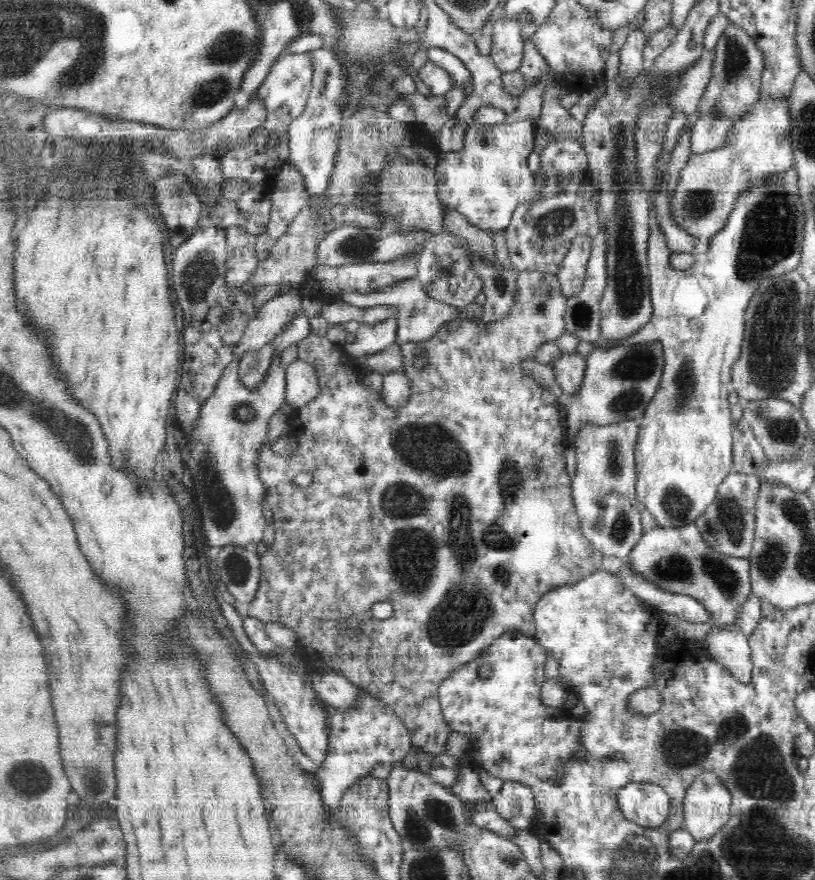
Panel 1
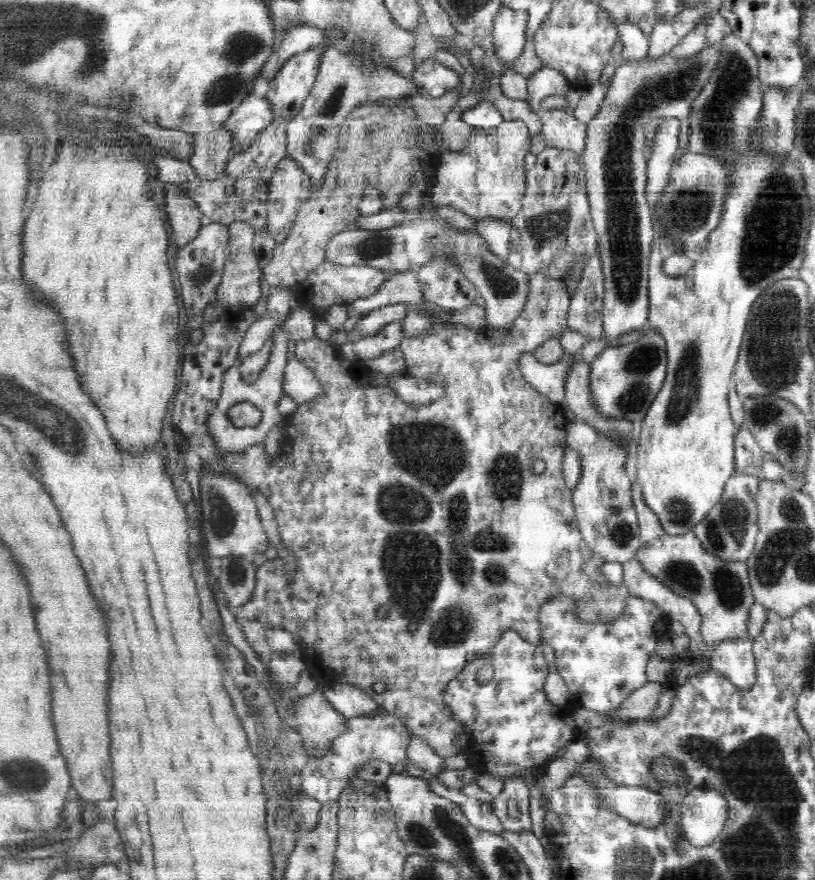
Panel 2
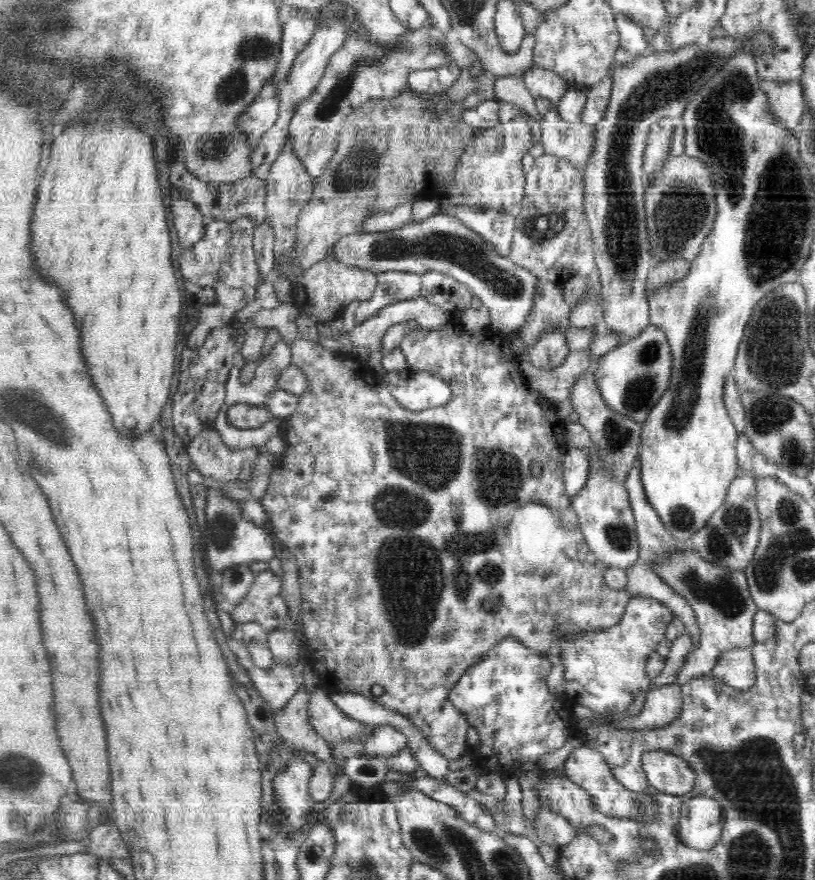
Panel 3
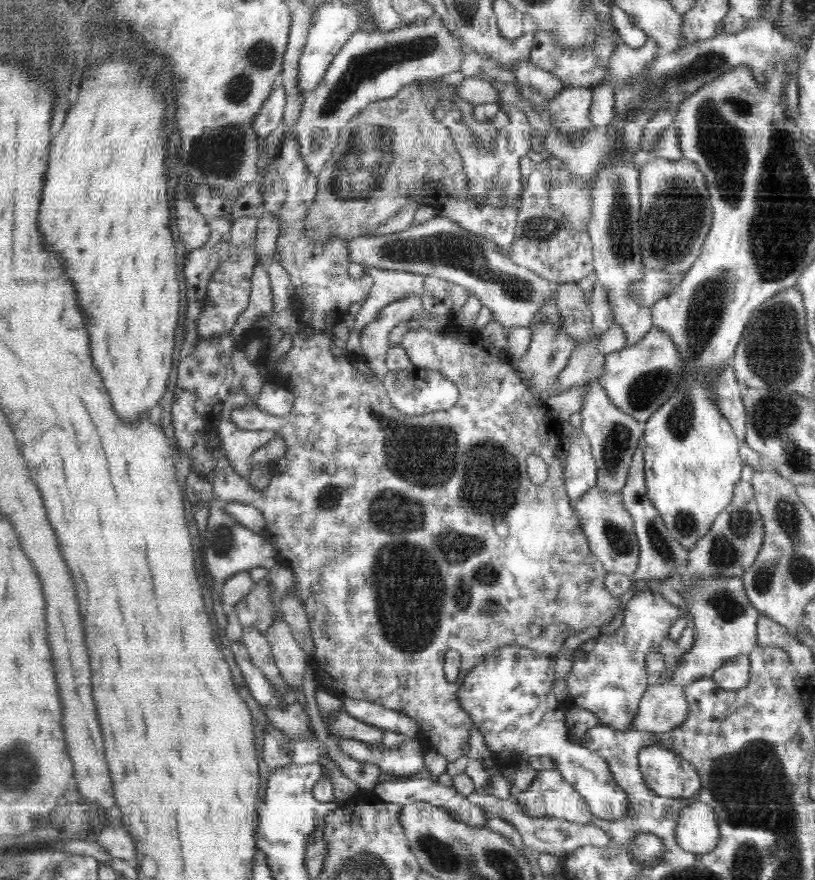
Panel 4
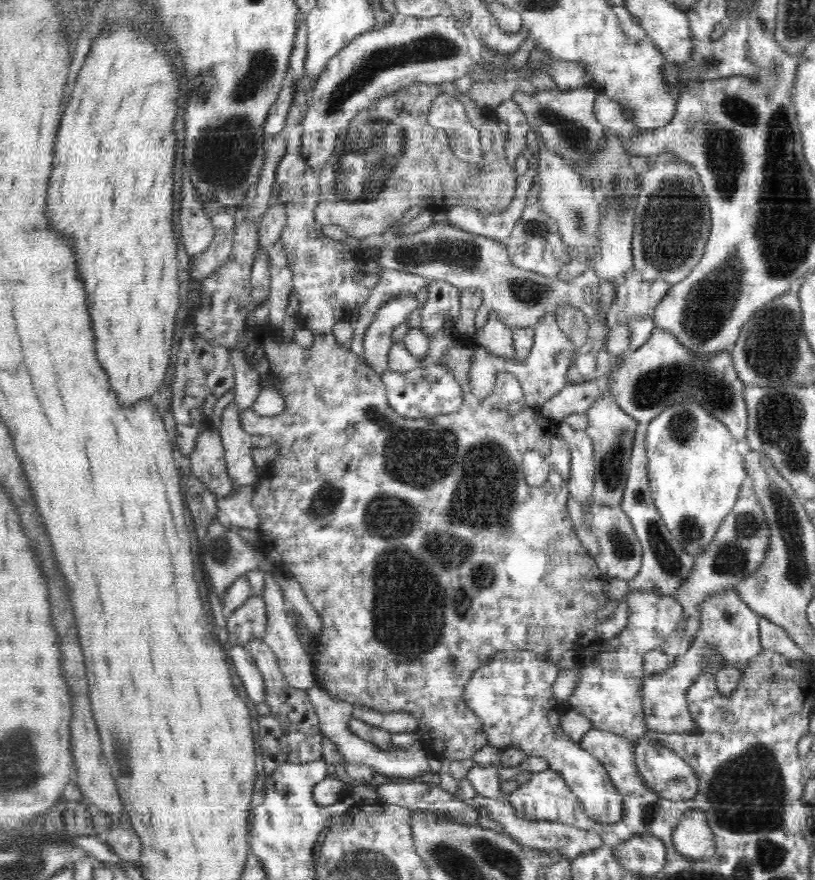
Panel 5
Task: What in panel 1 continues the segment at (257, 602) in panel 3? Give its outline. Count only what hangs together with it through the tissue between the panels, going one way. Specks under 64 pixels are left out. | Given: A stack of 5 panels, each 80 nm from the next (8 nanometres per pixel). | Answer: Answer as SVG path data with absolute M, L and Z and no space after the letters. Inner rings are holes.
M525 271L519 272L518 294L514 297L516 297L516 302L514 302L514 306L512 306L510 314L508 314L504 320L483 323L482 321L472 322L470 320L462 320L458 318L445 322L436 331L436 334L428 340L398 343L401 348L401 352L412 352L412 372L414 372L414 376L422 376L422 378L414 378L414 387L412 390L410 389L410 381L408 381L406 373L404 373L404 368L398 368L383 375L383 387L380 393L370 391L364 383L362 384L362 382L358 380L358 376L356 375L354 368L355 362L348 359L348 356L343 351L341 344L334 343L326 337L320 337L310 333L308 337L298 343L297 358L303 360L304 362L310 363L316 369L321 386L321 394L317 398L314 398L314 400L310 400L308 404L298 407L289 419L291 425L290 435L294 436L294 439L298 444L298 451L295 454L284 457L276 454L271 449L269 444L259 448L259 458L257 460L257 465L259 466L259 479L263 481L266 487L265 501L268 502L273 512L275 536L274 540L272 540L271 549L264 552L261 556L262 574L260 584L254 598L243 608L244 616L255 617L265 623L277 623L278 625L292 630L292 632L299 636L299 650L302 653L302 659L309 666L312 666L315 670L319 670L319 672L332 671L344 675L349 682L352 682L352 684L358 686L361 690L364 690L364 692L375 696L386 706L392 708L394 714L396 714L396 716L406 725L412 744L416 747L422 748L424 753L428 753L432 756L442 755L447 752L446 742L448 742L448 736L450 736L450 733L452 732L450 725L448 725L448 722L446 722L446 719L444 719L444 715L441 712L439 689L442 682L447 680L449 676L452 676L452 673L456 672L456 670L464 664L471 662L472 659L483 656L495 640L500 639L500 636L503 636L506 632L518 631L530 639L535 638L537 634L537 627L533 615L536 605L538 604L538 600L540 600L546 592L556 589L556 586L562 586L562 584L576 584L576 582L580 582L584 576L590 576L592 572L598 572L598 570L602 569L601 562L602 558L604 558L604 555L601 552L598 552L590 544L590 541L587 538L584 538L584 535L582 534L582 527L580 526L578 515L576 514L571 493L571 480L568 478L567 472L565 471L565 452L568 449L568 446L567 439L564 436L564 427L562 425L560 413L558 413L557 398L552 394L552 391L549 388L542 388L531 376L528 376L527 372L524 372L522 367L523 360L535 358L535 350L541 344L555 342L561 335L566 333L564 314L566 312L567 296L564 296L564 293L562 293L559 281L555 275L538 271ZM418 356L423 356L423 360L425 360L425 365L420 368L414 365L414 360L416 360ZM298 474L310 474L310 476L312 476L312 481L308 484L308 486L299 487L298 484L294 482ZM376 602L390 602L393 606L392 617L387 620L377 620L374 618L372 614L372 606L374 606ZM351 617L356 617L358 621L362 622L362 628L360 628L360 632L358 632L354 638L346 640L342 637L341 630L337 628L337 622L339 622L339 619L342 619L342 621L348 621Z

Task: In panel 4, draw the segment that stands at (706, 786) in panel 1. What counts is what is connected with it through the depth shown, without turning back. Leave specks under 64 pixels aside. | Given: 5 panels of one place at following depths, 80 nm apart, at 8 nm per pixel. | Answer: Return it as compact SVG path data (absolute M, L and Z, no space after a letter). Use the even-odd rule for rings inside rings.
M694 802L682 809L675 837L680 848L694 854L706 854L717 845L720 833L717 817L711 806Z

